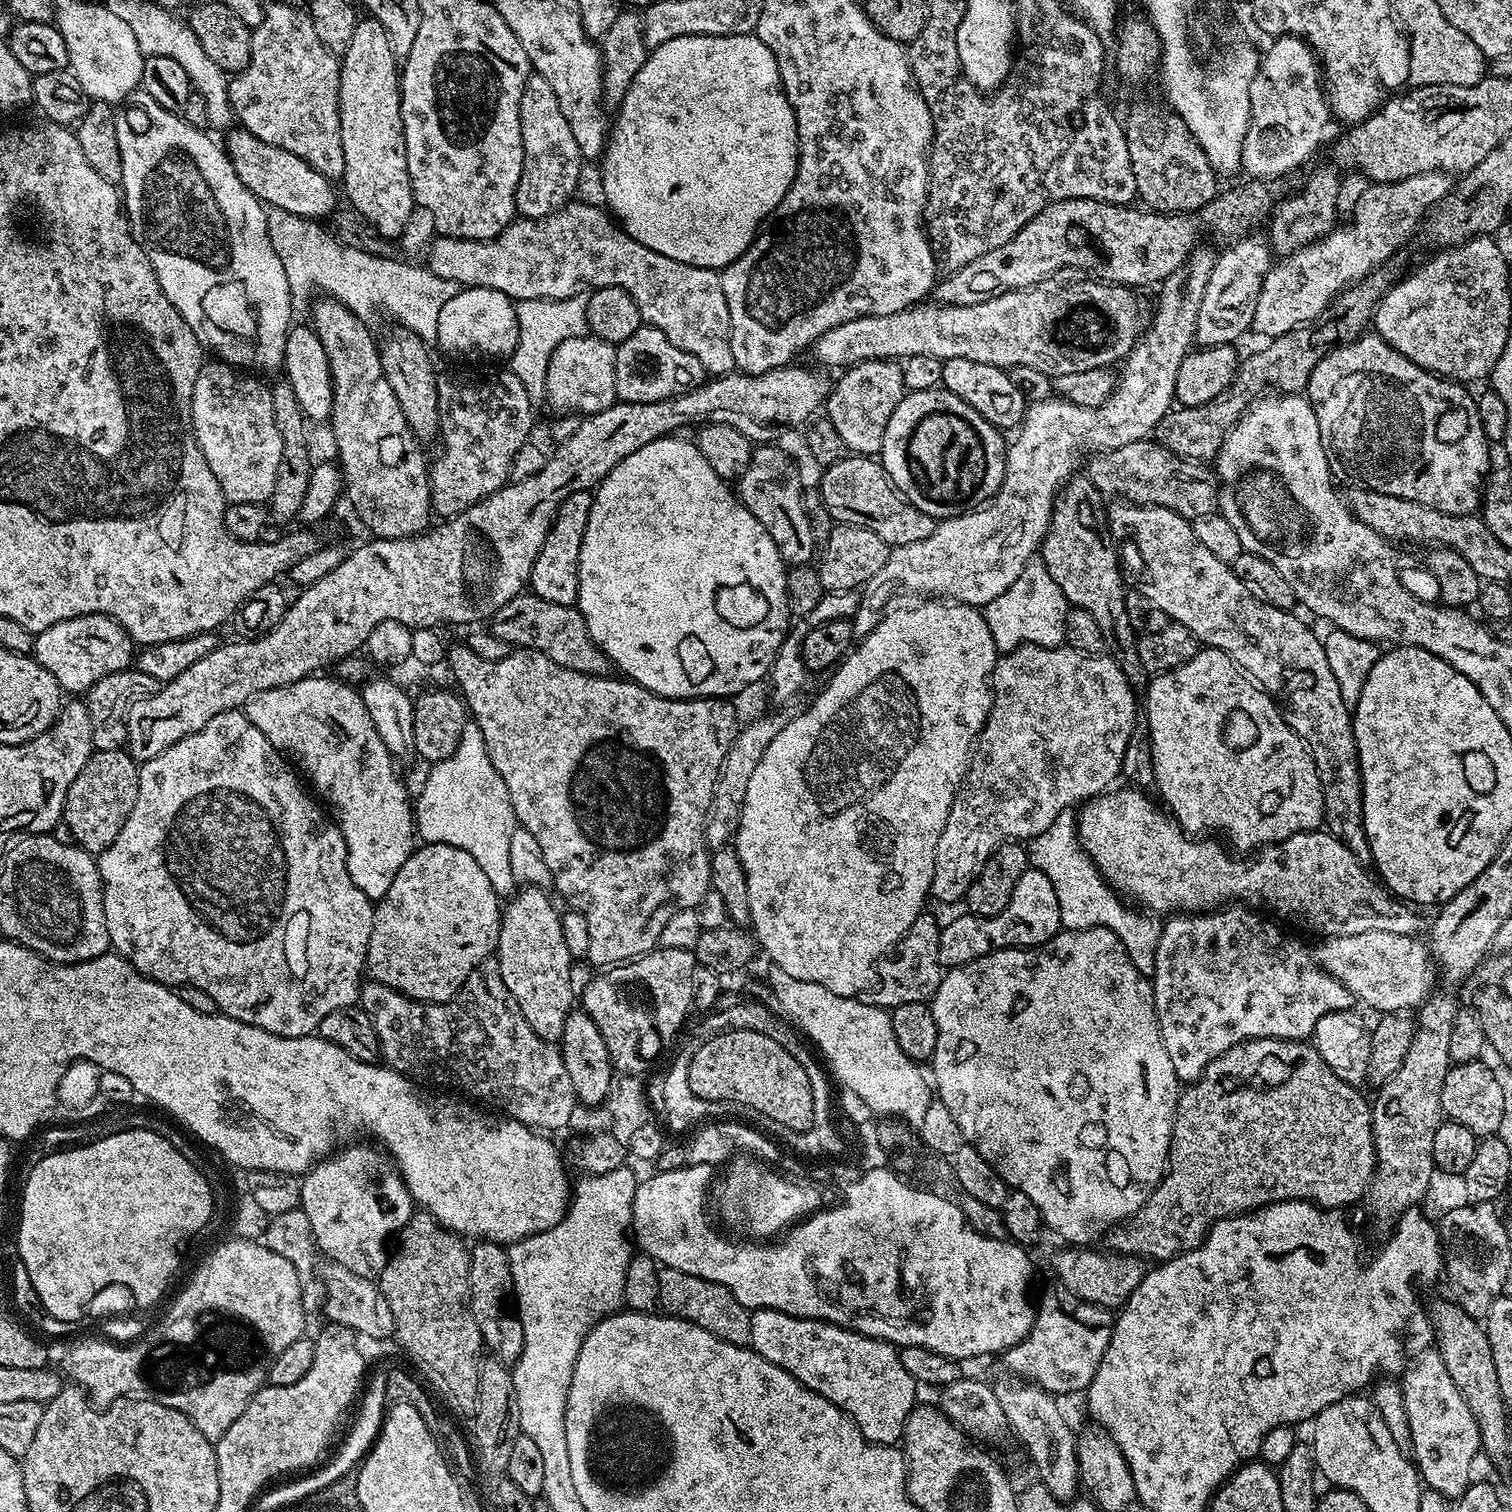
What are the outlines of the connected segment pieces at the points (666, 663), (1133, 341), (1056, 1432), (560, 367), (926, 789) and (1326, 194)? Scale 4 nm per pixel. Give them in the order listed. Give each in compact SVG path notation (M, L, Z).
M675 435L663 436L660 440L650 442L646 446L642 446L642 450L634 450L634 454L630 454L626 458L622 458L622 462L618 462L618 466L614 466L614 470L610 470L610 474L606 474L606 478L601 480L595 489L592 497L592 505L590 506L590 522L586 522L586 534L582 538L582 554L580 555L580 577L578 578L578 598L576 604L581 614L586 618L586 630L590 630L590 638L594 638L596 645L604 651L609 660L617 669L621 668L623 675L631 680L634 684L640 684L646 690L650 690L659 696L666 698L674 698L675 700L699 700L706 696L714 696L717 698L735 697L735 692L740 692L743 688L748 688L751 684L756 684L760 679L767 677L772 670L772 663L778 654L778 650L782 646L784 637L789 631L790 613L788 611L788 595L786 594L786 562L782 558L782 554L778 550L778 546L774 546L774 538L770 538L770 534L766 534L766 526L762 526L762 522L758 522L758 518L754 518L754 514L750 514L750 510L746 510L746 506L741 502L739 495L735 491L728 489L729 485L714 470L714 466L710 466L710 462L706 460L700 453L700 449L696 447L691 439L676 440Z
M1068 274L1047 276L1034 286L1003 292L1000 296L992 296L986 302L978 302L974 306L921 302L894 314L859 316L826 330L826 334L816 339L810 352L811 355L816 355L818 363L825 364L820 366L825 369L840 368L839 370L847 370L853 364L861 364L867 360L900 362L914 354L930 354L943 361L966 358L974 362L993 364L1005 370L1016 366L1030 366L1049 378L1119 365L1136 347L1142 336L1137 293L1122 284L1101 282L1096 278L1071 280L1064 275Z
M1003 1374L991 1381L994 1394L998 1394L998 1403L1002 1406L1002 1414L1006 1414L1009 1429L1024 1443L1032 1464L1036 1467L1039 1483L1056 1499L1070 1501L1080 1488L1078 1474L1078 1456L1076 1454L1077 1433L1072 1432L1064 1412L1060 1409L1061 1401L1053 1393L1039 1388L1037 1384L1029 1384L1027 1379L1013 1378Z
M585 334L568 338L554 350L550 366L546 370L544 395L556 414L591 414L606 410L617 403L614 370L616 369L616 345Z
M940 598L916 603L920 604L885 611L878 626L874 626L874 630L870 630L870 634L863 637L827 677L828 685L813 698L812 705L805 712L793 715L778 738L766 746L766 754L762 754L758 766L754 766L754 774L746 785L742 818L734 837L734 847L745 871L752 915L750 928L757 945L772 959L771 963L786 970L790 978L826 986L830 994L839 996L859 997L865 991L864 983L873 979L874 966L904 937L906 930L910 930L914 918L925 911L924 899L927 901L932 891L938 838L942 838L942 830L946 830L946 818L968 772L974 741L984 729L992 709L990 681L996 669L998 649L983 611L971 604L945 602Z
M1331 163L1329 164L1314 169L1305 178L1300 192L1286 197L1281 204L1279 201L1273 207L1270 213L1272 229L1266 232L1273 253L1280 256L1289 256L1290 253L1297 252L1302 246L1312 244L1315 240L1324 239L1333 228L1337 227L1336 203L1338 202L1338 186L1340 185L1341 173Z

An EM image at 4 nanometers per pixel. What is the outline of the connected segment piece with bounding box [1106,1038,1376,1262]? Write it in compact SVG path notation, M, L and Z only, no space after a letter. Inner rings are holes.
M1262 1038L1261 1040L1246 1040L1236 1044L1226 1054L1217 1060L1212 1060L1206 1066L1203 1074L1197 1080L1191 1081L1181 1091L1176 1101L1176 1121L1172 1127L1172 1141L1168 1147L1168 1163L1164 1177L1159 1186L1142 1201L1139 1210L1123 1221L1122 1226L1112 1226L1107 1229L1107 1247L1113 1252L1147 1258L1152 1262L1173 1260L1183 1252L1189 1252L1198 1247L1201 1240L1208 1234L1208 1229L1217 1220L1227 1220L1230 1216L1239 1216L1247 1209L1244 1204L1252 1205L1253 1209L1260 1207L1260 1200L1270 1196L1270 1204L1274 1204L1274 1196L1282 1200L1307 1200L1310 1204L1329 1210L1346 1208L1358 1198L1363 1199L1372 1182L1376 1169L1376 1148L1373 1146L1371 1103L1360 1094L1357 1087L1342 1080L1334 1070L1322 1060L1311 1043L1298 1040L1275 1040Z

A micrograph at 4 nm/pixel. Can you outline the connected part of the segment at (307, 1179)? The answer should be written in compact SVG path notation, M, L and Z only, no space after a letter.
M344 1148L341 1152L333 1151L317 1160L303 1173L300 1181L299 1207L310 1220L310 1230L313 1231L319 1251L327 1259L338 1262L338 1266L346 1266L346 1270L354 1270L354 1274L369 1278L379 1277L390 1255L390 1241L406 1226L414 1211L414 1201L400 1176L400 1169L383 1151L380 1152L375 1152L372 1148Z

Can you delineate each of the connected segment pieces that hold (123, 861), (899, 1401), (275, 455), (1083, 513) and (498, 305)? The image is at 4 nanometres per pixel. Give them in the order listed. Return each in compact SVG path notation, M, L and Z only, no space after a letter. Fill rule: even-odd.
M243 711L223 712L210 718L202 730L174 742L174 746L162 750L162 754L143 761L139 765L139 776L134 808L113 844L98 856L108 942L115 955L129 960L143 976L159 984L189 984L198 986L198 990L206 990L223 1015L275 1036L313 1035L326 1014L353 1007L360 998L376 909L373 900L354 886L350 870L346 870L346 842L340 833L340 825L317 803L284 753L272 745Z
M758 1308L752 1312L750 1338L752 1351L766 1358L766 1362L774 1362L774 1366L786 1370L795 1380L842 1409L870 1443L893 1446L901 1443L906 1418L910 1418L913 1408L918 1404L918 1385L914 1378L910 1378L910 1370L902 1366L902 1358L895 1343L887 1344L876 1336L867 1336L864 1332L831 1324L828 1320L811 1320L803 1314L791 1316L773 1308Z
M206 362L200 367L198 382L194 382L192 429L206 458L206 466L214 470L214 478L218 478L218 486L222 486L222 494L228 504L254 502L267 505L274 494L278 462L282 458L282 438L278 434L278 426L274 426L271 387L252 376L255 375L245 374L231 364Z
M1077 474L1068 480L1059 489L1056 503L1052 506L1052 521L1048 524L1048 533L1044 536L1044 542L1038 549L1038 556L1044 561L1053 584L1059 586L1064 597L1068 599L1069 605L1086 610L1090 614L1090 618L1094 618L1094 622L1098 622L1098 630L1102 630L1107 655L1111 656L1114 662L1118 662L1118 670L1122 670L1122 674L1126 674L1126 682L1132 684L1133 692L1140 694L1145 691L1150 674L1138 658L1138 646L1136 645L1138 629L1132 625L1132 619L1128 616L1124 576L1120 573L1120 556L1116 553L1115 542L1112 541L1110 516L1106 508L1104 512L1104 503L1106 503L1105 497L1093 486L1087 475Z
M464 288L457 291L454 298L450 298L442 306L438 316L438 334L436 335L436 346L452 358L504 358L511 357L518 342L518 322L516 320L515 303L508 296L493 288Z

